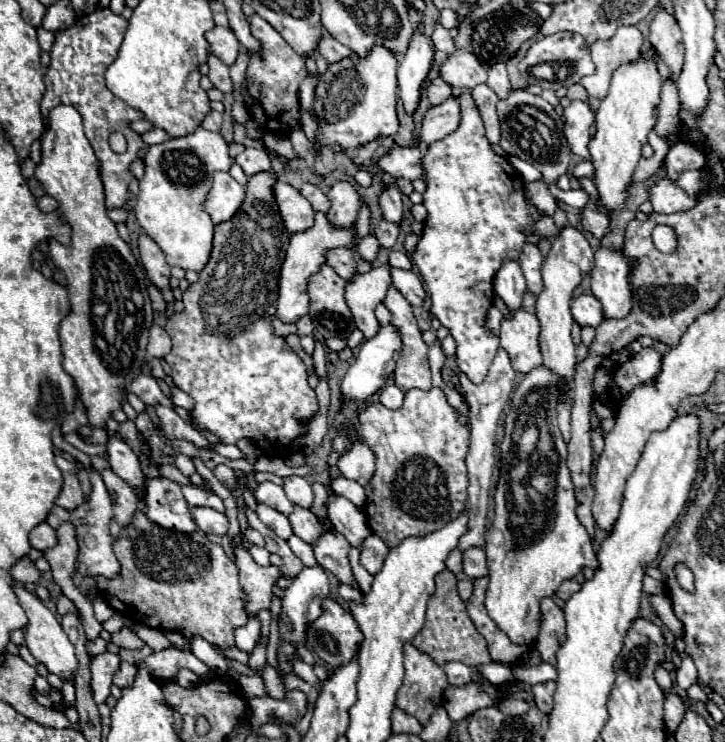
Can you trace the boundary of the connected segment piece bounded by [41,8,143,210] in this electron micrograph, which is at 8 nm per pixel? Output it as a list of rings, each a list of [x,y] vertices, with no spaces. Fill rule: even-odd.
[[[97,8],[93,14],[81,16],[73,26],[53,32],[55,42],[49,52],[51,64],[45,72],[47,90],[41,100],[41,114],[43,114],[45,128],[49,126],[47,114],[51,112],[51,108],[59,106],[59,102],[71,102],[75,106],[75,110],[81,114],[83,126],[85,126],[85,136],[89,138],[89,144],[91,144],[91,148],[99,160],[99,166],[101,166],[99,176],[105,186],[105,200],[107,200],[109,210],[123,208],[127,204],[129,182],[133,178],[133,174],[129,172],[129,166],[131,166],[131,162],[137,160],[137,152],[143,146],[139,134],[129,130],[129,126],[127,126],[127,122],[139,120],[143,114],[139,114],[137,110],[127,106],[123,100],[119,100],[115,94],[111,94],[109,88],[105,86],[105,78],[103,78],[107,66],[117,58],[117,50],[123,42],[123,34],[125,34],[127,26],[129,26],[129,22],[123,16],[113,14],[109,8]],[[111,132],[121,132],[127,138],[127,152],[115,154],[109,148]]]

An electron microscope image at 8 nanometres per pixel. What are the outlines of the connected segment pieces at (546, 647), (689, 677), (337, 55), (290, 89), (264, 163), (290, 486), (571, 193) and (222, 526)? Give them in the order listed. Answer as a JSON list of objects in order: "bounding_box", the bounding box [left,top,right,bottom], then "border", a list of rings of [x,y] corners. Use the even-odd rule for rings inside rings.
[{"bounding_box":[537,598,567,664],"border":[[[545,598],[541,602],[541,610],[543,610],[543,630],[539,634],[537,650],[541,652],[543,662],[555,664],[555,654],[567,638],[565,636],[565,616],[563,616],[563,610],[551,598]]]},{"bounding_box":[675,654,697,690],"border":[[[681,654],[681,658],[683,658],[683,664],[681,664],[679,670],[675,672],[675,684],[677,684],[681,690],[687,690],[691,684],[695,684],[697,674],[695,674],[695,664],[691,662],[691,658],[687,658],[685,654]]]},{"bounding_box":[319,36,353,64],"border":[[[331,36],[321,38],[321,42],[319,42],[319,54],[321,54],[329,64],[339,62],[339,60],[343,60],[343,58],[347,58],[347,56],[353,56],[353,52],[351,52],[347,46],[343,46],[341,42],[337,42],[337,40],[331,38]]]},{"bounding_box":[247,16,307,132],"border":[[[251,16],[251,34],[261,42],[261,58],[251,54],[251,62],[247,68],[249,78],[249,98],[251,98],[251,116],[261,122],[265,130],[271,132],[289,132],[295,124],[299,124],[299,84],[307,78],[305,60],[295,54],[295,50],[283,40],[283,36],[261,16]]]},{"bounding_box":[235,148,271,176],"border":[[[245,148],[241,154],[237,154],[235,162],[243,168],[243,172],[247,176],[253,176],[253,174],[263,172],[263,170],[271,170],[269,154],[265,150],[259,150],[259,148]]]},{"bounding_box":[283,476,313,508],"border":[[[289,476],[289,478],[285,478],[285,486],[283,488],[285,488],[287,498],[293,504],[297,504],[301,508],[311,508],[311,504],[313,504],[313,490],[311,490],[311,484],[305,478]]]},{"bounding_box":[547,184,589,208],"border":[[[549,184],[547,188],[551,190],[551,194],[557,200],[561,200],[563,204],[573,206],[573,208],[585,208],[587,202],[589,202],[589,194],[583,188],[579,188],[579,190],[561,190],[557,184]]]},{"bounding_box":[193,508,229,536],"border":[[[193,508],[193,518],[197,522],[197,526],[205,532],[205,534],[219,534],[219,536],[227,536],[229,530],[229,518],[223,512],[217,512],[213,508]]]}]

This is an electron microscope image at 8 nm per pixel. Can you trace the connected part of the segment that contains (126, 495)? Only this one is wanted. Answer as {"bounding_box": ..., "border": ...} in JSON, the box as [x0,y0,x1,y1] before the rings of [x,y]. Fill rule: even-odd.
{"bounding_box":[101,470,139,526],"border":[[[103,470],[101,476],[103,476],[103,482],[113,500],[115,522],[119,526],[131,524],[131,520],[137,512],[137,506],[139,506],[139,500],[135,498],[135,490],[131,490],[131,486],[127,486],[127,482],[123,482],[113,470]]]}

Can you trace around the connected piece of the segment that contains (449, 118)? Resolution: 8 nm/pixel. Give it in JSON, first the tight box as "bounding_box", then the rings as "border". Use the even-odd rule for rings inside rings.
{"bounding_box":[421,96,461,144],"border":[[[451,96],[447,102],[429,108],[425,114],[425,122],[421,128],[421,142],[431,144],[435,140],[441,140],[443,136],[451,134],[461,122],[461,108],[459,98]]]}

